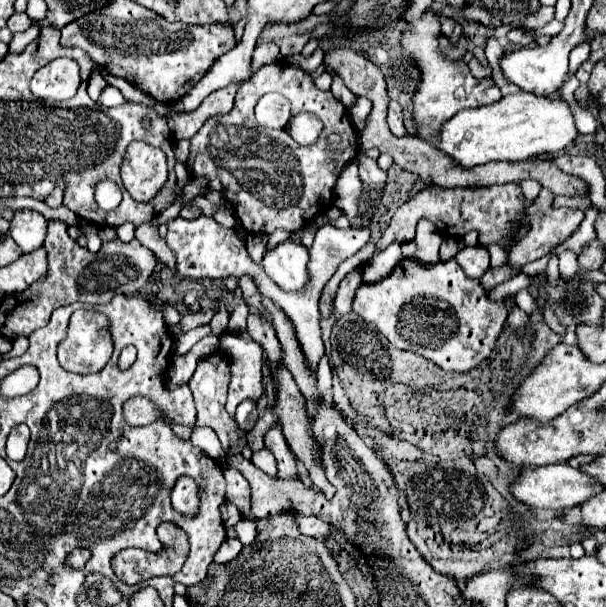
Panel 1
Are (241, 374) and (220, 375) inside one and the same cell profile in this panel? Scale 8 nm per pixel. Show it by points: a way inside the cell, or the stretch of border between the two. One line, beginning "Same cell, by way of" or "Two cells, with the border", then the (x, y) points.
Two cells, with the border (219, 349), (227, 353), (231, 360), (231, 382), (225, 407), (230, 416), (235, 417)

